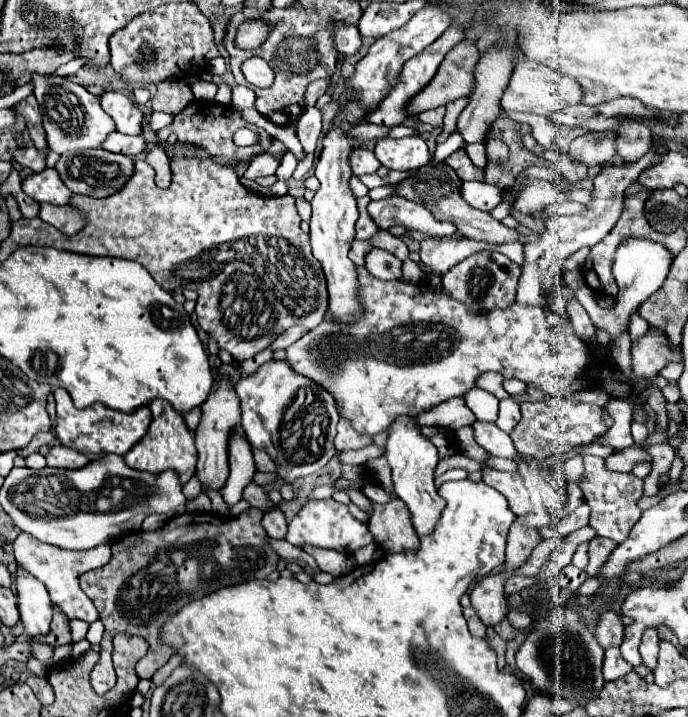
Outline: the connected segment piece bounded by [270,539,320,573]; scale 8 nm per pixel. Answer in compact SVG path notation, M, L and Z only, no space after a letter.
M270 539L271 548L276 554L280 557L287 559L288 561L298 562L299 564L307 564L316 572L319 573L320 569L318 568L314 558L304 552L299 547L296 547L290 544L285 539L275 540Z

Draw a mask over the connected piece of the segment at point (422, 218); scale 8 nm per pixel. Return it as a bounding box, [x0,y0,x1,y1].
[368,196,456,238]

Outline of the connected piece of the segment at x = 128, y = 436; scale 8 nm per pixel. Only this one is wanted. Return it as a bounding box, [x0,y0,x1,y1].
[54,388,150,460]

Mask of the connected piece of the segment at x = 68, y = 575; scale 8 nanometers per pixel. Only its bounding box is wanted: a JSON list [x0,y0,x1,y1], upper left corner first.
[16,534,111,622]

